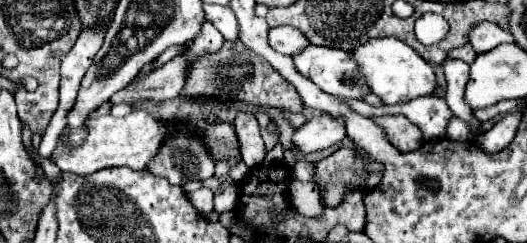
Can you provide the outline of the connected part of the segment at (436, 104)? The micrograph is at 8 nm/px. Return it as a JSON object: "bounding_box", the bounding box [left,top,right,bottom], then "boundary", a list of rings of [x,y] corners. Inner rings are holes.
{"bounding_box":[337,95,453,141],"boundary":[[[437,95],[417,97],[409,103],[382,105],[380,107],[373,107],[361,100],[342,97],[337,97],[337,99],[345,101],[354,111],[369,118],[383,115],[405,115],[413,125],[417,125],[423,131],[425,141],[443,139],[447,135],[449,119],[453,117],[445,99],[441,99]]]}

